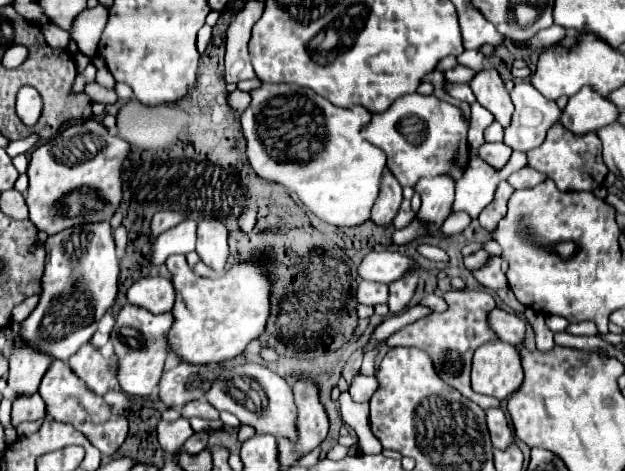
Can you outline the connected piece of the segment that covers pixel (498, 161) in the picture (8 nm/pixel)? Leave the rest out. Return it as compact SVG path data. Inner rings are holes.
M486 143L480 149L470 151L470 155L480 155L488 165L492 165L498 171L508 163L510 153L512 151L508 151L508 145L504 145L504 143Z

